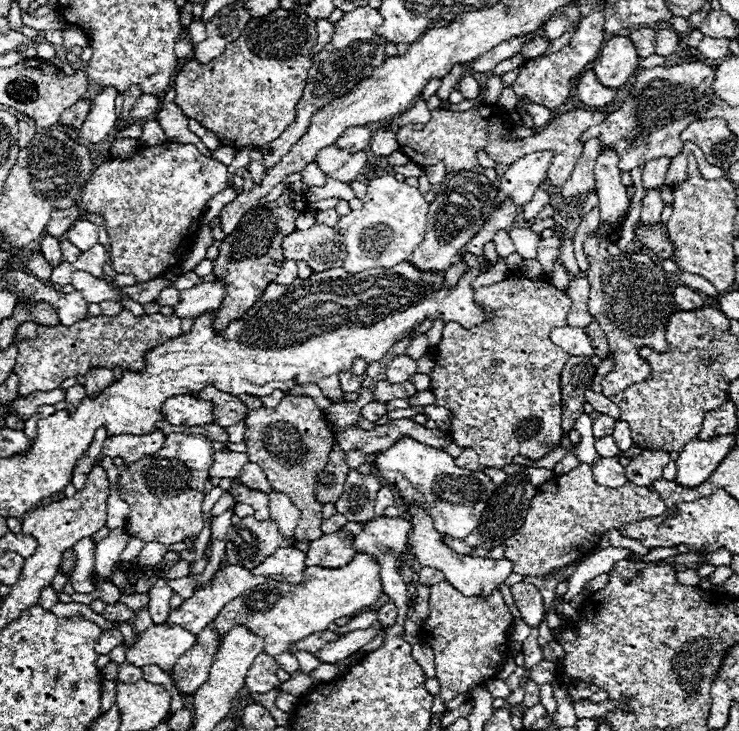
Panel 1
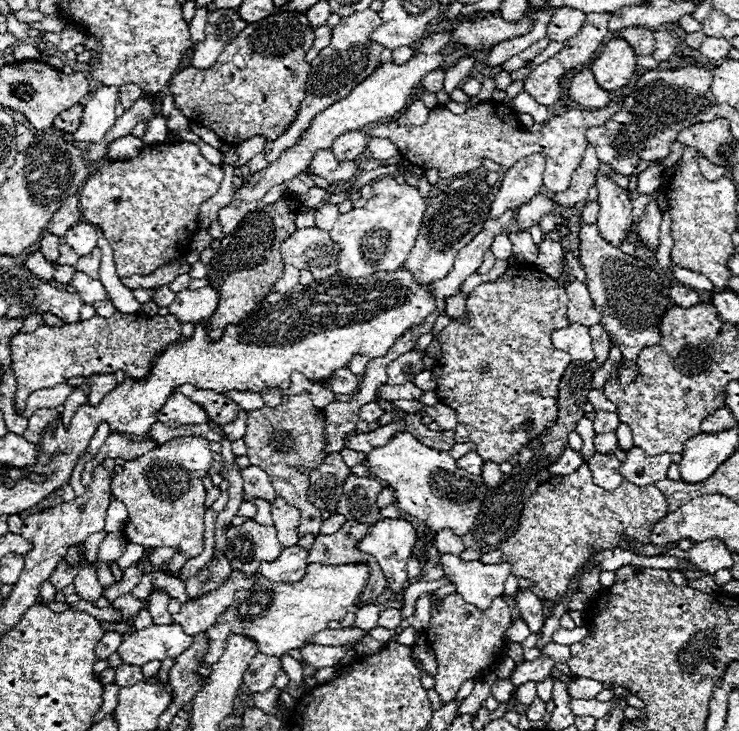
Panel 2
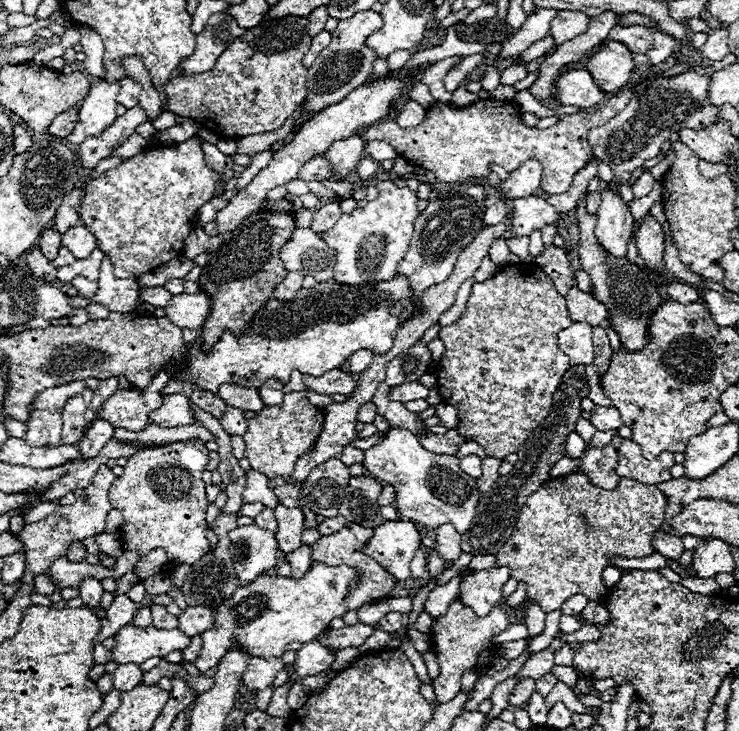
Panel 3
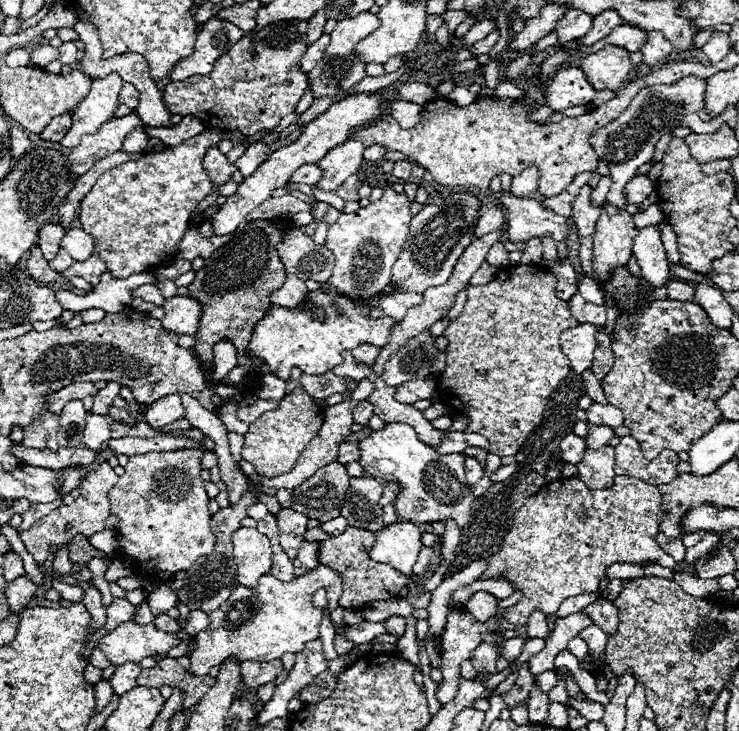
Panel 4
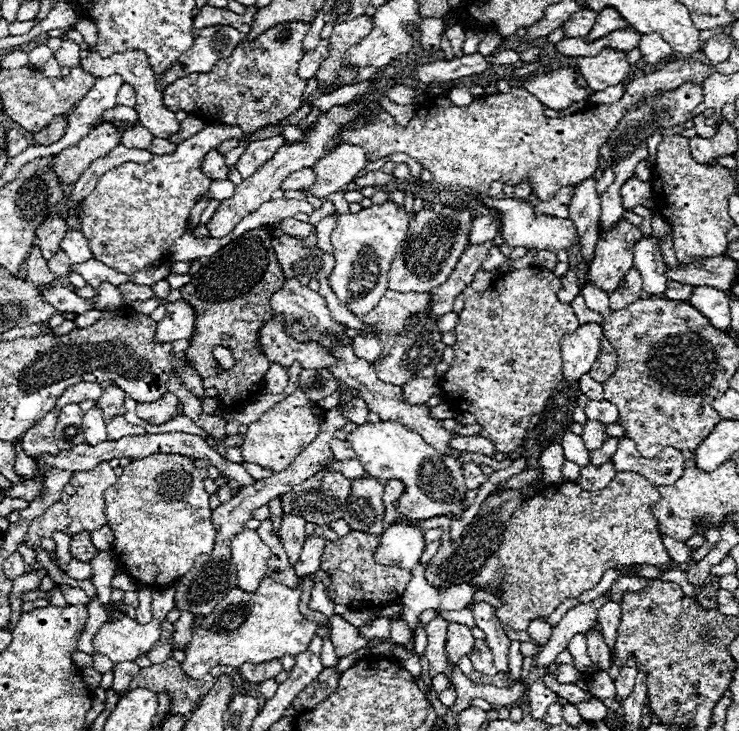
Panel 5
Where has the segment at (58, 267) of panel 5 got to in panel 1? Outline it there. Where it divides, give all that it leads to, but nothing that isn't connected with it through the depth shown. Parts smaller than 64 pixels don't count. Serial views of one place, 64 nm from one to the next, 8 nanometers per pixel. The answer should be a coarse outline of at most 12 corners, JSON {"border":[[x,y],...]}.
{"border":[[68,240],[60,242],[62,262],[76,262],[80,250]]}

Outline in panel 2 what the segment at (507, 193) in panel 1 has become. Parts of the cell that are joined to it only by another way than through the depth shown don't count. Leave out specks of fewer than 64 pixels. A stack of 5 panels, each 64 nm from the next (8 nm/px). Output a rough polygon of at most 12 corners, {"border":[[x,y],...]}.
{"border":[[544,156],[506,170],[490,218],[514,210],[542,188]]}

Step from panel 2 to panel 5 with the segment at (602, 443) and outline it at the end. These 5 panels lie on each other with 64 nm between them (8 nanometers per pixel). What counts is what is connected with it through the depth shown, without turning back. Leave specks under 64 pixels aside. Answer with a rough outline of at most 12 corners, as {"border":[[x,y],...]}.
{"border":[[600,422],[584,424],[582,440],[588,450],[598,450],[608,440]]}

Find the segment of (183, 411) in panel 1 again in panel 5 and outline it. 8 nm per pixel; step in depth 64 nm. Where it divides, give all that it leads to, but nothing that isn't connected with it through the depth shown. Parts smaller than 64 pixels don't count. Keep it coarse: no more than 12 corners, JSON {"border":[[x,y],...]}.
{"border":[[168,392],[156,402],[136,404],[148,424],[168,422],[178,398]]}

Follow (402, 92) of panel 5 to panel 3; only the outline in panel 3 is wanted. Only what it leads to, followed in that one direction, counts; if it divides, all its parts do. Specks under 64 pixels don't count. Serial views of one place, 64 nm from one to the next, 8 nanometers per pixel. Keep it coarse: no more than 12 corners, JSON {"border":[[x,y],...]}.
{"border":[[422,82],[410,86],[408,98],[428,108],[434,104],[428,86]]}

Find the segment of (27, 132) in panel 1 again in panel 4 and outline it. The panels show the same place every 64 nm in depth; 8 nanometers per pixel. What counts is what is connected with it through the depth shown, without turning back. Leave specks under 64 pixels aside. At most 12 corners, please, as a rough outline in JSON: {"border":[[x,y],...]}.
{"border":[[12,128],[12,154],[24,154],[32,146],[20,128]]}

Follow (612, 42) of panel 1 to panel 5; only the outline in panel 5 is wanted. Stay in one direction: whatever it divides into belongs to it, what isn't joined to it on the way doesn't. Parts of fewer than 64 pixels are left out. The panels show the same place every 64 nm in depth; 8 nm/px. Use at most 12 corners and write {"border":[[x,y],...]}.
{"border":[[604,48],[578,58],[578,70],[598,92],[624,82],[630,64],[622,50]]}

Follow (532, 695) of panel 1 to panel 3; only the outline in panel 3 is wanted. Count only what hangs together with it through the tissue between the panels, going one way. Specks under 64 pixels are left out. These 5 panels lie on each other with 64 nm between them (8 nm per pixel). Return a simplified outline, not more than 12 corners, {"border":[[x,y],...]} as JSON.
{"border":[[522,678],[512,690],[508,702],[522,706],[534,690],[532,678]]}

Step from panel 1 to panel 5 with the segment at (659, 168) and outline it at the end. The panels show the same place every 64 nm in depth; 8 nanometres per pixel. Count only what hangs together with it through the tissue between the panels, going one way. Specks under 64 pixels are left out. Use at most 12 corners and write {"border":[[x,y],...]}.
{"border":[[634,176],[620,188],[624,210],[652,198],[652,182]]}

